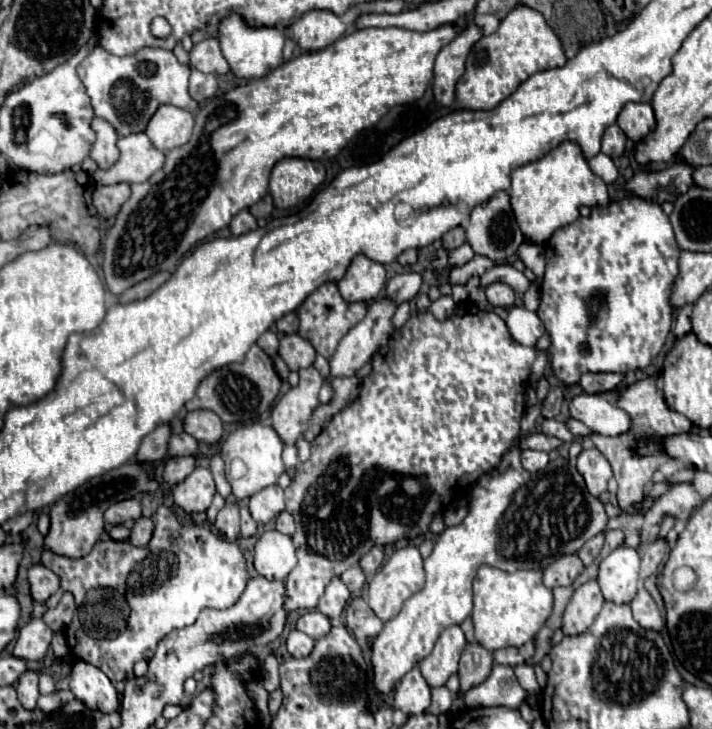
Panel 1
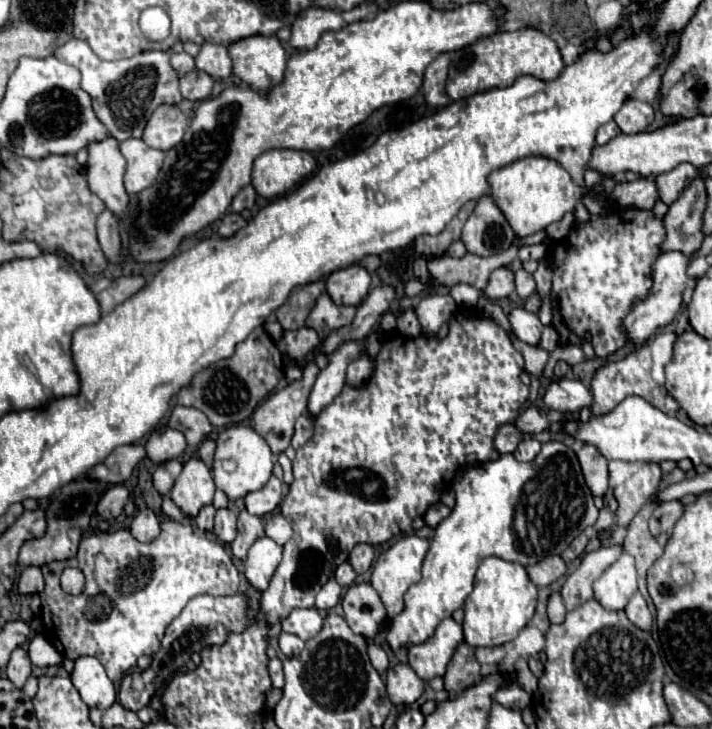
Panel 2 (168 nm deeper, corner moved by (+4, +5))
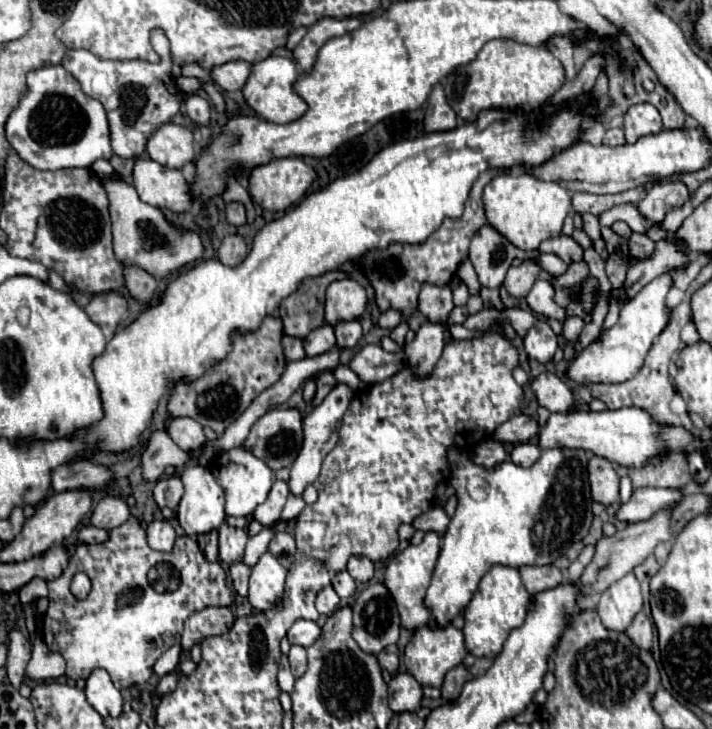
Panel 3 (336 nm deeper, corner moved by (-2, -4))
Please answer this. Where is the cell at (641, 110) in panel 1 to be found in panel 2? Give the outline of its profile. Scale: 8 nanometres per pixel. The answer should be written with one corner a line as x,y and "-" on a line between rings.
627,99
625,105
615,113
615,123
623,133
633,135
633,133
645,131
651,125
653,117
655,117
655,111
647,101

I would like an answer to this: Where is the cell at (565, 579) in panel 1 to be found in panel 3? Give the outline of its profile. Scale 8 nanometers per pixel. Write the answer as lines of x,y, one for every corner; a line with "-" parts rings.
521,566
519,568
521,580
529,594
537,594
539,590
549,590
551,586
557,586
563,582
563,574
557,566

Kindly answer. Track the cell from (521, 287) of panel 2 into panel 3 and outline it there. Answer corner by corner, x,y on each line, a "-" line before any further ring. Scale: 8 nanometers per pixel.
537,280
535,286
531,288
531,292
527,294
527,304
539,316
565,320
565,310
559,304
555,304
553,294
555,294
555,290
553,290
553,284
551,282

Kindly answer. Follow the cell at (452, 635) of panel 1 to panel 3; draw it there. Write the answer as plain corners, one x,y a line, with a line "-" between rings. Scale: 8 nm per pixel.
425,624
413,632
413,638
405,646
403,662
407,666
407,672
421,684
421,686
435,686
441,688
445,674
463,662
467,656
467,648
463,644
463,632
455,626
431,626

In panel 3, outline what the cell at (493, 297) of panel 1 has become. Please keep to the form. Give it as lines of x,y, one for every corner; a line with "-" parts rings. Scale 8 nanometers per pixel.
523,260
521,266
511,266
507,270
503,286
507,288
507,292
511,296
525,298
529,294
531,286
535,284
539,272
541,272
541,266
535,260

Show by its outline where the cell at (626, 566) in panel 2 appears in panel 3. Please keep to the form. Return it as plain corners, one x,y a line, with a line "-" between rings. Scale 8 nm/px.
633,572
613,582
599,598
597,612
607,630
625,632
631,624
633,616
641,610
643,596
639,588
639,580

